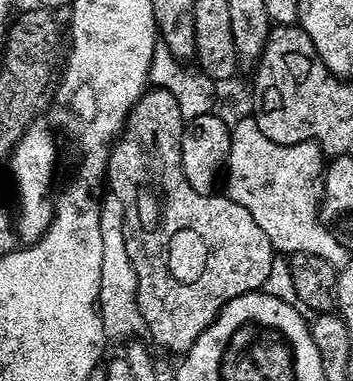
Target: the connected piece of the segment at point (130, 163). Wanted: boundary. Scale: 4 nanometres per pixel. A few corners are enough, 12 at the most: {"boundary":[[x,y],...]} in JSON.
{"boundary":[[146,90],[109,153],[144,330],[189,351],[275,251]]}

